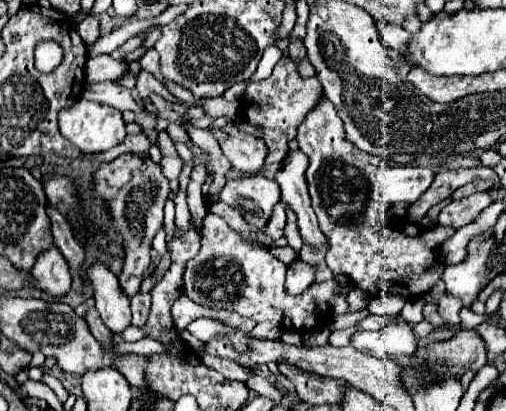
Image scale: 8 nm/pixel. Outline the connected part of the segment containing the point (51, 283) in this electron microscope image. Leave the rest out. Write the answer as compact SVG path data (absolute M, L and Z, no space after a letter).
M50 249L42 253L32 269L32 287L52 295L62 297L70 291L70 269L66 259L58 253L58 249Z

